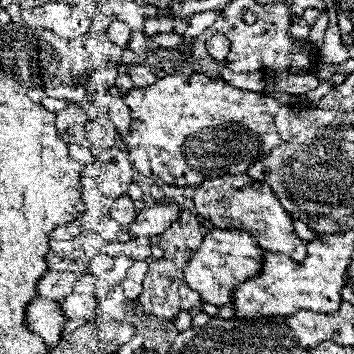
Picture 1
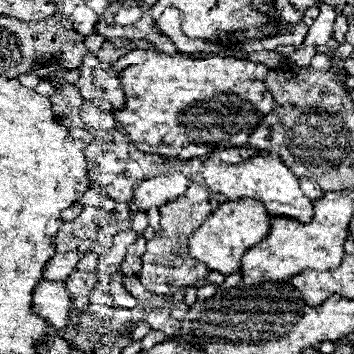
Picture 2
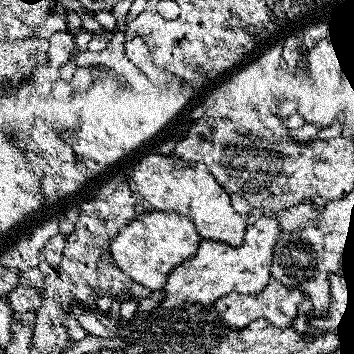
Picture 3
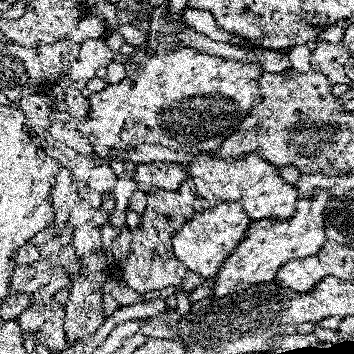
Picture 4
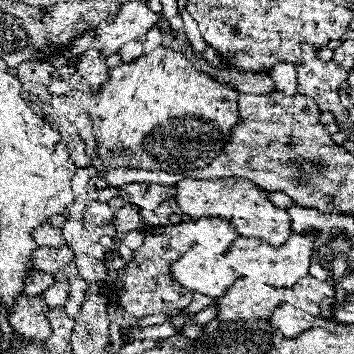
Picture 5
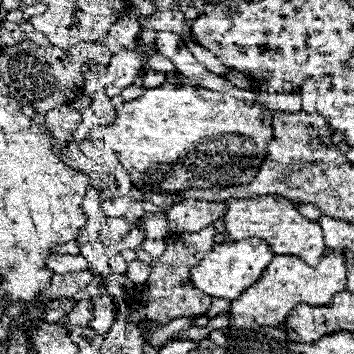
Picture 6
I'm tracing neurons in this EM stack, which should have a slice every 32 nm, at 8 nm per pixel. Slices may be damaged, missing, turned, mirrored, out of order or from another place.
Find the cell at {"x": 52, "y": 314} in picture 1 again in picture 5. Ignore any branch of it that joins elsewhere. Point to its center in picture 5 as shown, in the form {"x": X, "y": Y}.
{"x": 28, "y": 319}

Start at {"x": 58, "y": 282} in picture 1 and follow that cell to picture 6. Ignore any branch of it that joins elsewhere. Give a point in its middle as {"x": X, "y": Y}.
{"x": 54, "y": 312}

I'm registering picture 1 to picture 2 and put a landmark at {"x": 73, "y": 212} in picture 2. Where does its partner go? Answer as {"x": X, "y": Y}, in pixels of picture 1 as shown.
{"x": 62, "y": 234}

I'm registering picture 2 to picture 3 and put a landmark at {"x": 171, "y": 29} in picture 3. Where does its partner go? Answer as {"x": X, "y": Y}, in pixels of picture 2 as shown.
{"x": 200, "y": 1}

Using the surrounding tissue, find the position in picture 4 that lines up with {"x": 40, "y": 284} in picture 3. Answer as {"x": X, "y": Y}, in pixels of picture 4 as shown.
{"x": 75, "y": 263}

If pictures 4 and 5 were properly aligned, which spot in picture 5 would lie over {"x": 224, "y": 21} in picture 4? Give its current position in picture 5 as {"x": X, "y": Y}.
{"x": 205, "y": 32}

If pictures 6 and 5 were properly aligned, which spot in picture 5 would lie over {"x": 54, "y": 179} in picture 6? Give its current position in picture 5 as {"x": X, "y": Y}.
{"x": 22, "y": 126}

